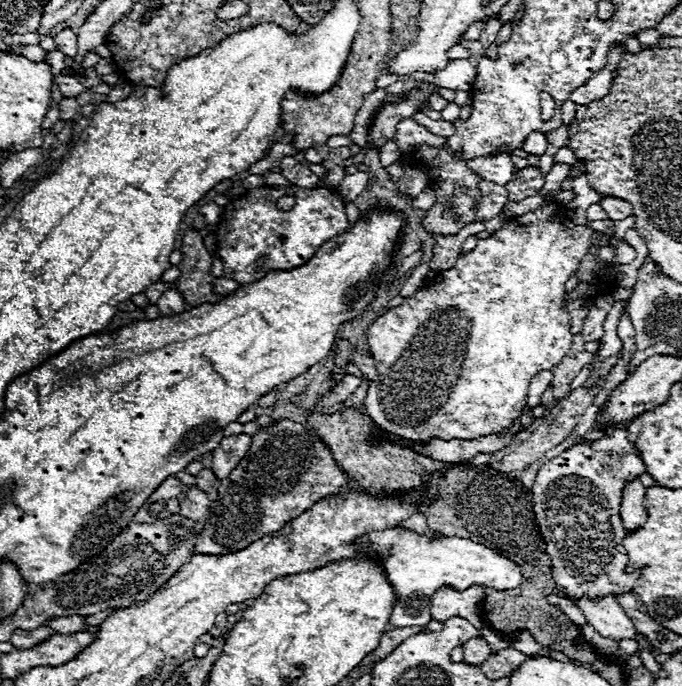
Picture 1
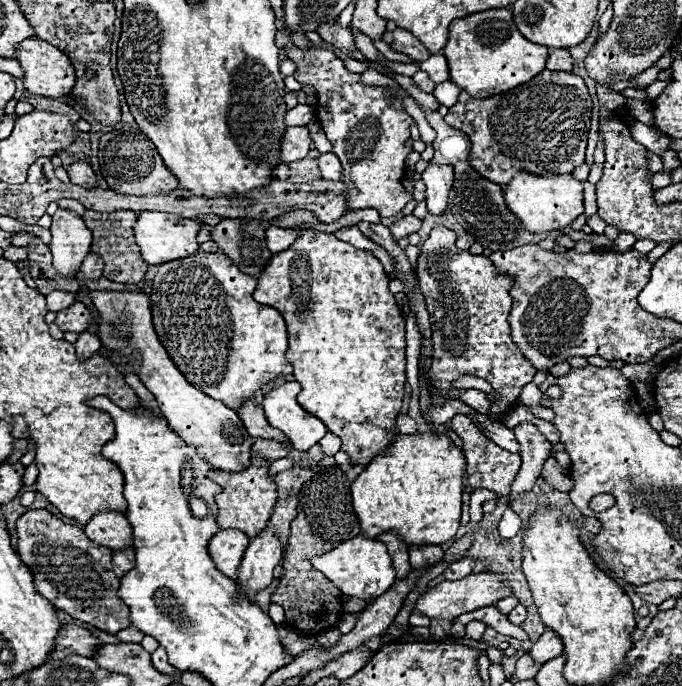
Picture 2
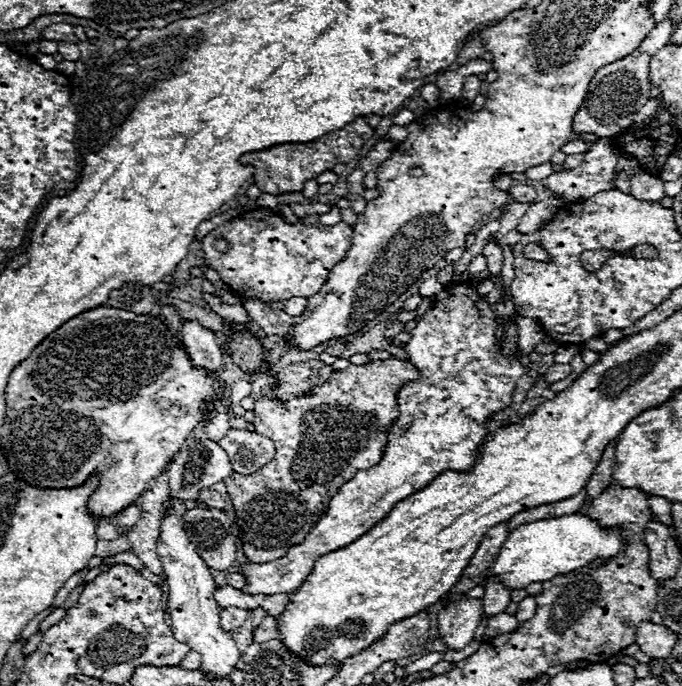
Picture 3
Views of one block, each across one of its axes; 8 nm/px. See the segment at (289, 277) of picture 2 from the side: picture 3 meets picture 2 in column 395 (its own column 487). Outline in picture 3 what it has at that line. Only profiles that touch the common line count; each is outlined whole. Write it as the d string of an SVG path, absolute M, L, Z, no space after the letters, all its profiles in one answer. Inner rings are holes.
M468 280L468 282L448 282L444 290L434 296L432 308L420 318L416 328L410 330L410 340L404 344L408 362L414 362L414 366L418 366L420 378L414 382L406 382L398 392L400 416L392 424L392 430L388 430L388 444L384 448L382 460L368 470L358 470L352 480L340 486L338 494L334 494L334 498L328 502L326 514L322 514L318 524L312 526L312 530L306 534L302 544L292 546L292 550L288 550L282 558L272 562L242 564L240 570L246 578L246 586L240 588L242 594L272 596L272 594L294 592L296 588L302 586L306 576L312 572L318 556L344 548L350 542L364 536L372 526L376 526L392 512L394 504L426 488L442 472L446 470L468 472L470 466L474 466L474 462L478 460L478 448L482 446L482 442L486 442L486 436L490 434L488 422L496 412L512 404L512 394L516 390L518 378L526 374L526 366L522 366L514 356L502 356L506 338L496 342L496 334L494 334L496 318L502 318L504 322L508 322L510 318L518 318L516 306L508 292L502 292L500 300L496 304L490 304L474 288L474 282Z

